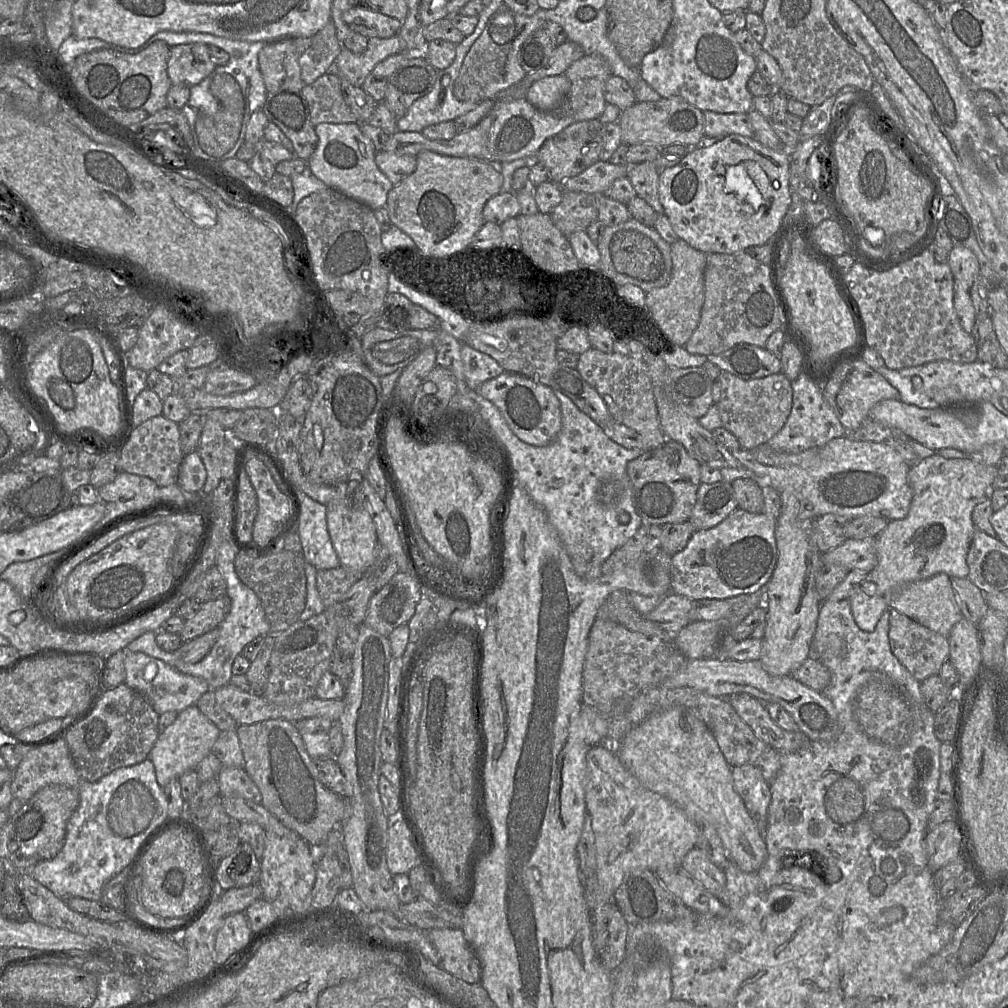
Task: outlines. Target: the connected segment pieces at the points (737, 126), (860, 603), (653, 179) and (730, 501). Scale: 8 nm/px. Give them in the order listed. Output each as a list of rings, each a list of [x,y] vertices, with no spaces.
[[[703,111],[704,132],[707,138],[723,138],[731,134],[754,137],[749,115],[746,113],[717,113]]]
[[[937,453],[910,467],[908,483],[913,497],[908,514],[903,519],[888,521],[886,528],[875,537],[877,564],[848,598],[855,623],[861,630],[875,630],[883,612],[889,610],[891,594],[903,585],[930,578],[938,573],[945,573],[949,577],[968,578],[969,567],[966,559],[975,531],[972,511],[978,503],[989,497],[997,471],[997,466],[984,465],[969,457],[947,459]]]
[[[644,161],[630,165],[627,177],[637,195],[644,199],[657,214],[664,214],[664,208],[658,196],[659,174],[660,170],[653,161]]]
[[[725,481],[712,484],[701,483],[688,522],[696,531],[708,530],[720,524],[737,507],[731,483]]]

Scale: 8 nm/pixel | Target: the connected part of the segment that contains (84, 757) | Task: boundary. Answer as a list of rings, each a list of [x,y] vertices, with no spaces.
[[[126,684],[109,688],[91,715],[65,737],[81,781],[94,783],[116,769],[134,766],[148,759],[159,736],[159,717],[151,702]]]

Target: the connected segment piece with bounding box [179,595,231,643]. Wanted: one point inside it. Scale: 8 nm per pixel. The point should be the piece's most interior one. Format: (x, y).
(211, 613)

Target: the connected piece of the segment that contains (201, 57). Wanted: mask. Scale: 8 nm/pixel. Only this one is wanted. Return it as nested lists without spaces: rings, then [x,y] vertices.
[[[179,44],[170,48],[167,73],[172,85],[193,86],[210,75],[216,66],[208,45]]]

